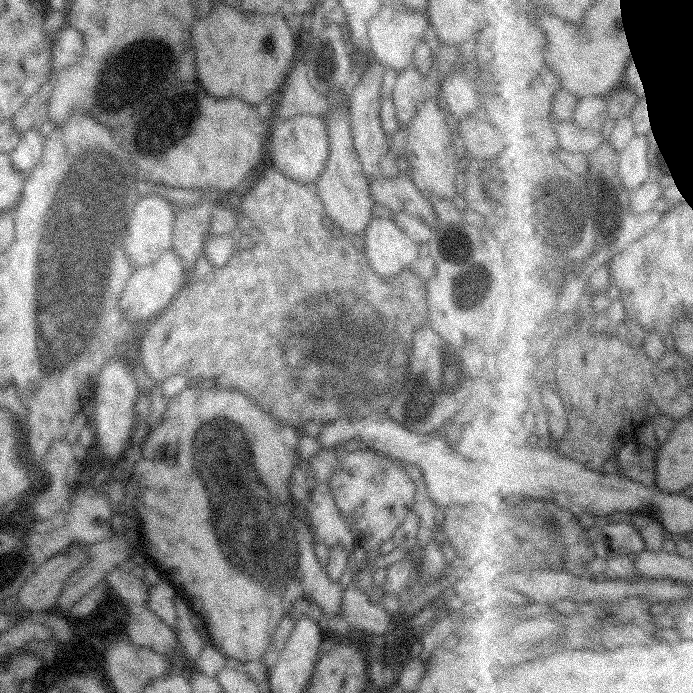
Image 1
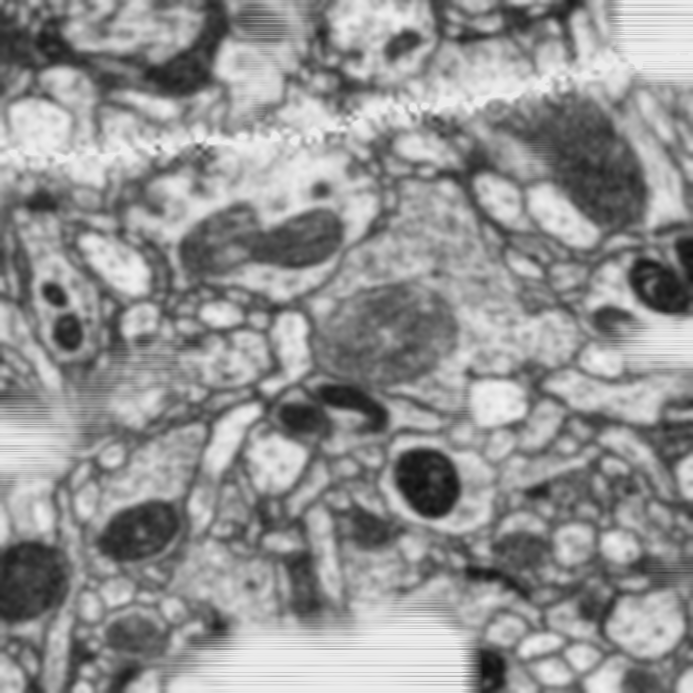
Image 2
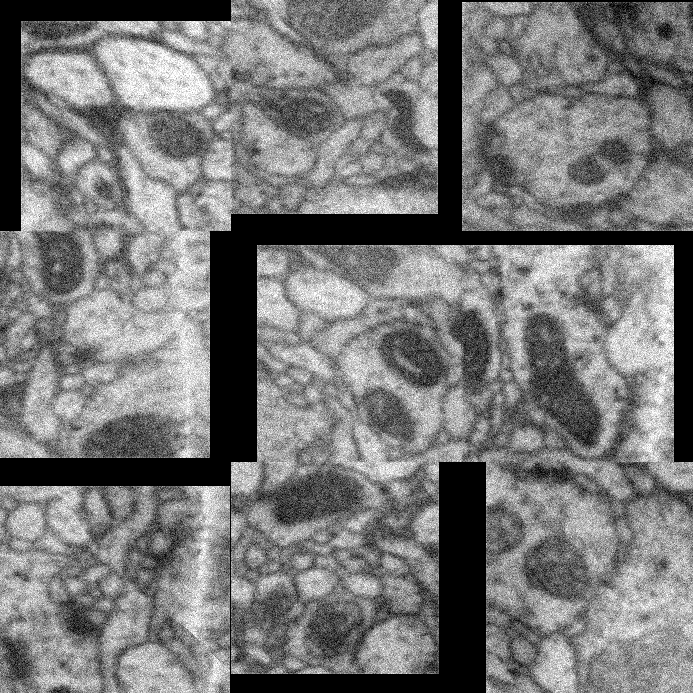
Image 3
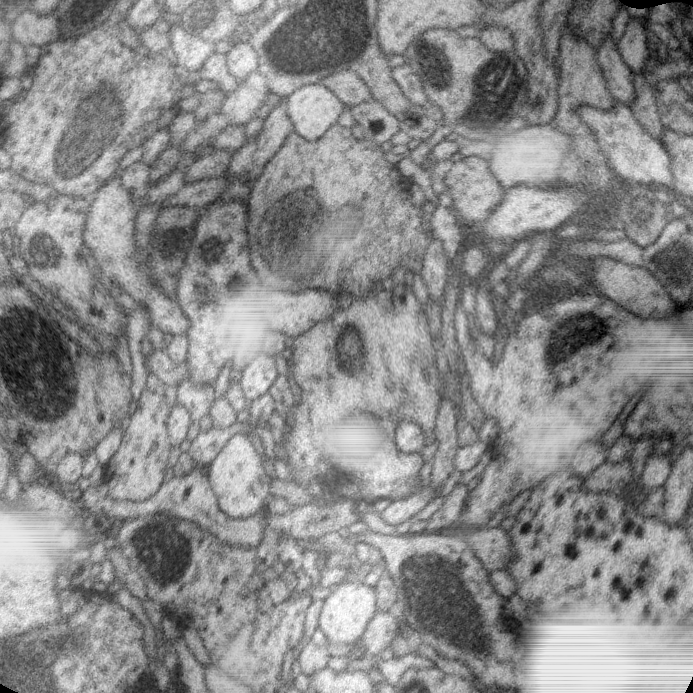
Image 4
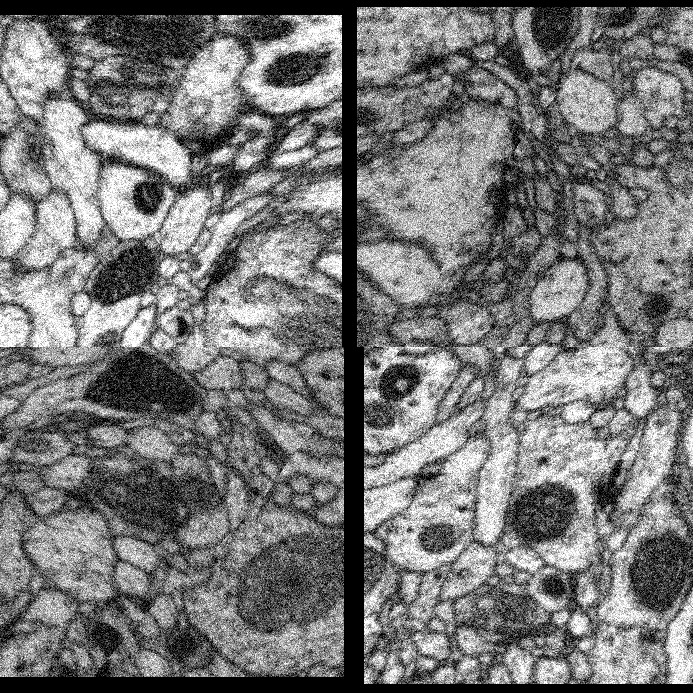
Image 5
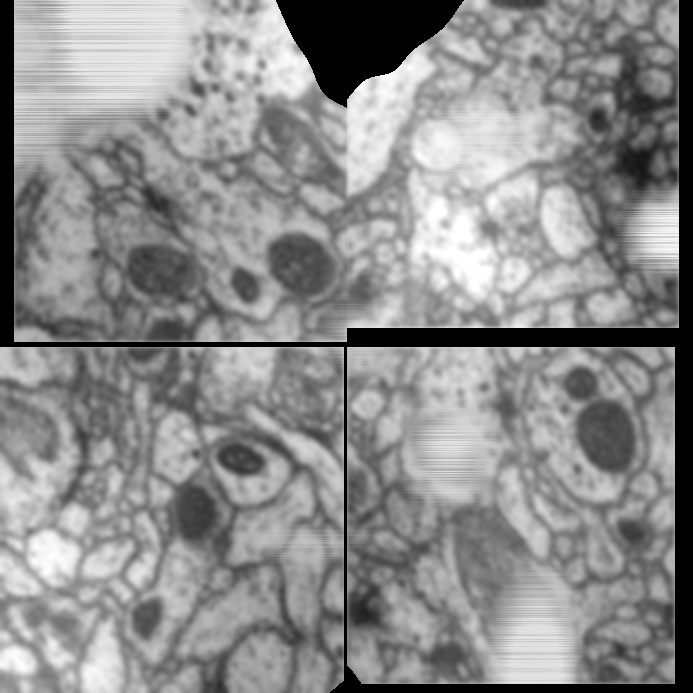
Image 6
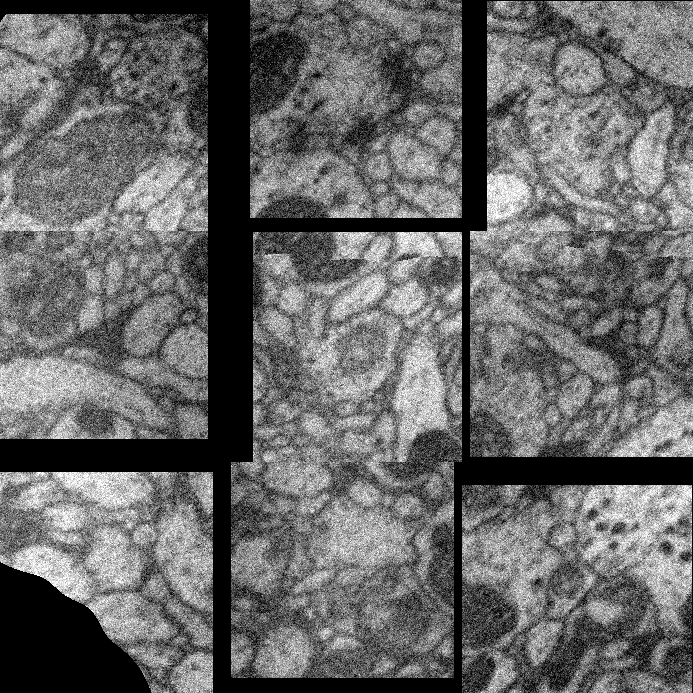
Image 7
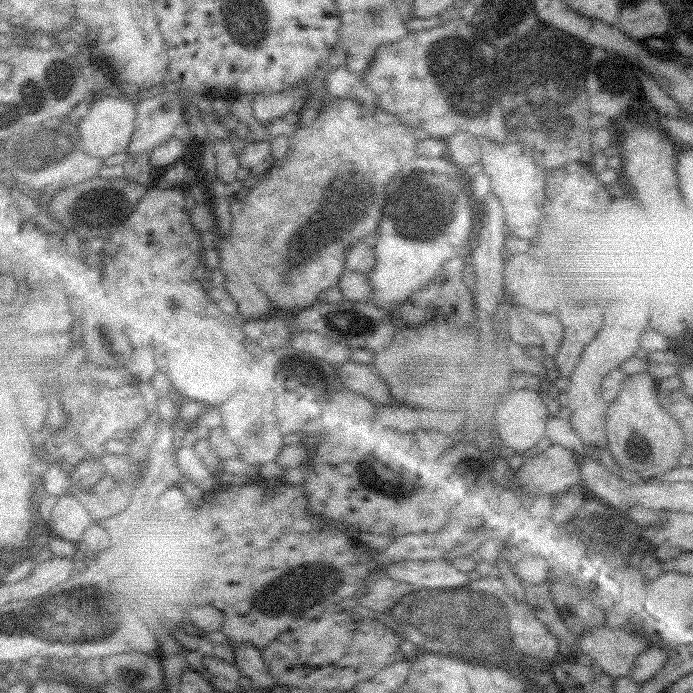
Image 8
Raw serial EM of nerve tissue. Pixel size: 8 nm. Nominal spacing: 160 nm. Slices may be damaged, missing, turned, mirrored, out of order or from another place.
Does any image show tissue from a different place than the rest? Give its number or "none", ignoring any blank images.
none

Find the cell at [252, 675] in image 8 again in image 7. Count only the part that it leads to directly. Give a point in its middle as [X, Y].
[279, 3]

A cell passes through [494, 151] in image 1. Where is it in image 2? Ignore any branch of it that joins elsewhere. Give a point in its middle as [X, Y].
[571, 543]

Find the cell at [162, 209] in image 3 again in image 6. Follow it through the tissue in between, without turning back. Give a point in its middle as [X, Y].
[259, 534]

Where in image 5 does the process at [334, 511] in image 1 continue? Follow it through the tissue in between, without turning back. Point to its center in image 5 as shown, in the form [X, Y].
[468, 325]

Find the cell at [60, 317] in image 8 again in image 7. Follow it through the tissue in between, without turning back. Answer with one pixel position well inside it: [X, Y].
[646, 158]

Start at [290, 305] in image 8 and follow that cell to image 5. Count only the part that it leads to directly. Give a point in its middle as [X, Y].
[372, 110]

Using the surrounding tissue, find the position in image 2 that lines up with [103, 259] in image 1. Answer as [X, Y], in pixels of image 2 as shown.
[528, 150]

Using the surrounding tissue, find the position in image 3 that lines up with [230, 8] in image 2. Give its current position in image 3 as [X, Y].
[627, 370]

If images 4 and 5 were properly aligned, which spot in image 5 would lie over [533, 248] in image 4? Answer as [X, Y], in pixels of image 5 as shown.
[226, 137]

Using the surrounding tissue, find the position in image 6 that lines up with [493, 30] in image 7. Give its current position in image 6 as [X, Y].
[406, 221]

